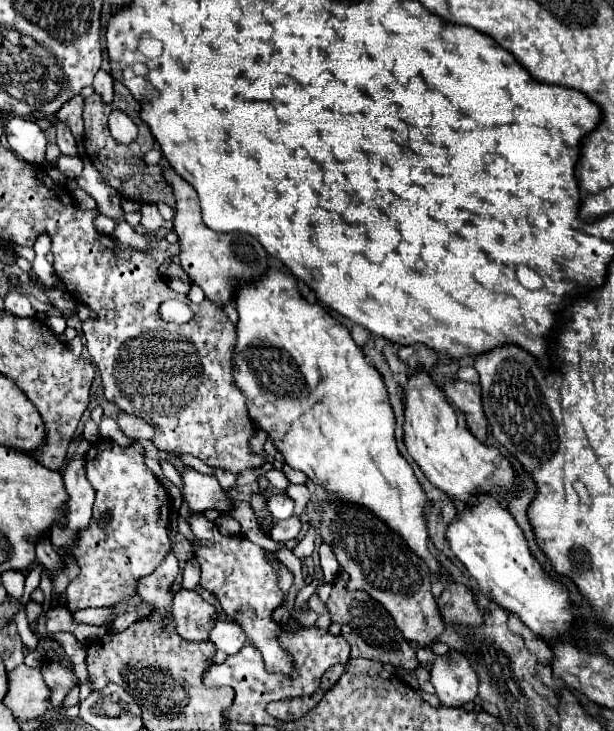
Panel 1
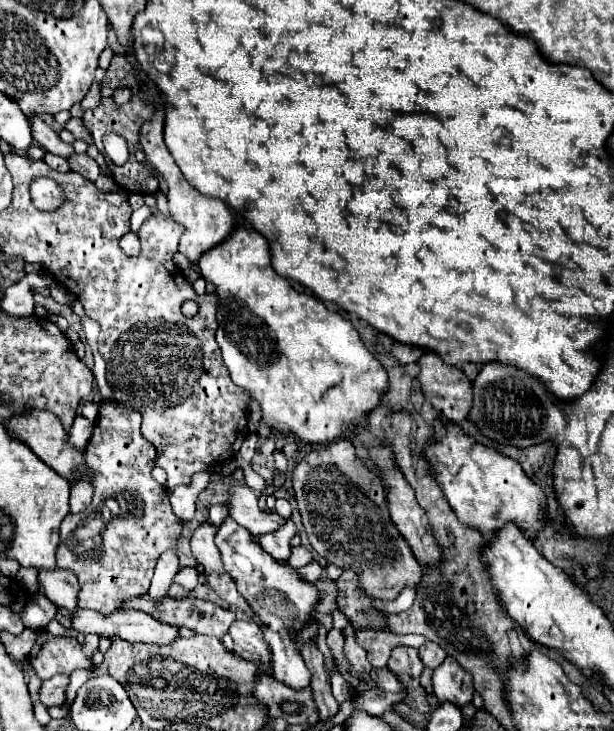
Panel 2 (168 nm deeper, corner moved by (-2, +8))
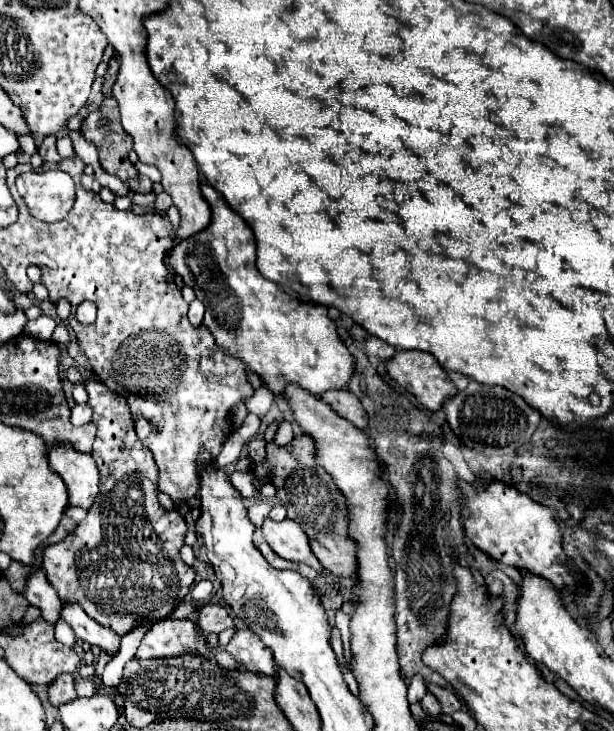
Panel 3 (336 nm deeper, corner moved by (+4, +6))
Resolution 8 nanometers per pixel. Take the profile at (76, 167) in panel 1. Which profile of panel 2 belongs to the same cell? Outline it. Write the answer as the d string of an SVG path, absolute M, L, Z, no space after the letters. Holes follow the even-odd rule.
M29 117L29 119L31 119L31 129L33 129L33 139L39 143L39 147L61 157L75 155L73 145L61 141L61 137L47 123L43 123L39 117Z

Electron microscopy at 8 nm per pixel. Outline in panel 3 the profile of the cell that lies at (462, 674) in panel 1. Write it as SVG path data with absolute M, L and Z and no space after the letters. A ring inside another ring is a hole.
M431 683L427 685L427 689L439 699L439 703L441 703L441 713L443 713L443 715L453 715L455 711L461 709L461 701L457 699L455 693L445 691L445 689L441 689L441 687L437 687L437 685L431 685Z

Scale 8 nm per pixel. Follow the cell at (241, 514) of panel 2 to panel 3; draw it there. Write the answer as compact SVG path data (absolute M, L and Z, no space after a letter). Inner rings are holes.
M267 519L263 525L263 537L271 545L271 549L285 561L305 563L305 565L313 567L317 573L323 571L319 559L311 553L305 531L293 519L285 519L281 523Z

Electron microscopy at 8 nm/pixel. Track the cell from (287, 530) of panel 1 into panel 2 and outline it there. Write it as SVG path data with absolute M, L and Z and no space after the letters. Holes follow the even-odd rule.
M285 519L285 523L283 523L281 529L277 529L277 531L273 531L273 533L261 537L261 547L263 547L269 555L273 555L277 561L289 559L289 553L291 553L289 541L291 541L291 537L293 537L295 533L297 533L297 527L295 527L293 519Z

